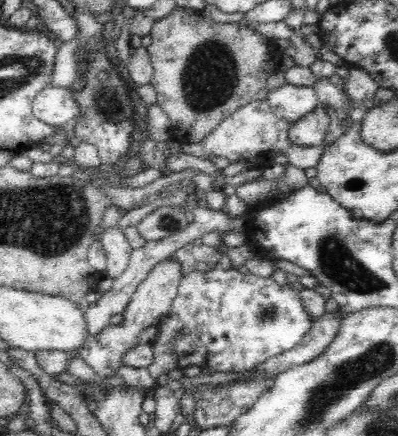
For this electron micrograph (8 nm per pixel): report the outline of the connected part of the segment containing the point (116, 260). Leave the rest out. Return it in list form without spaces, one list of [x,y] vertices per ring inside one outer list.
[[[116,225],[109,227],[102,236],[101,244],[107,255],[107,273],[113,279],[118,279],[128,267],[133,250],[126,235]]]

